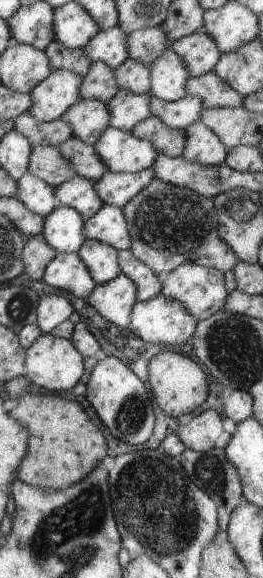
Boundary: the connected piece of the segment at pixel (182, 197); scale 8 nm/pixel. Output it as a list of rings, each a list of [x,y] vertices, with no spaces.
[[[152,179],[123,206],[133,257],[164,279],[171,270],[185,262],[196,263],[220,272],[232,270],[239,261],[233,250],[219,237],[218,219],[212,199]]]

